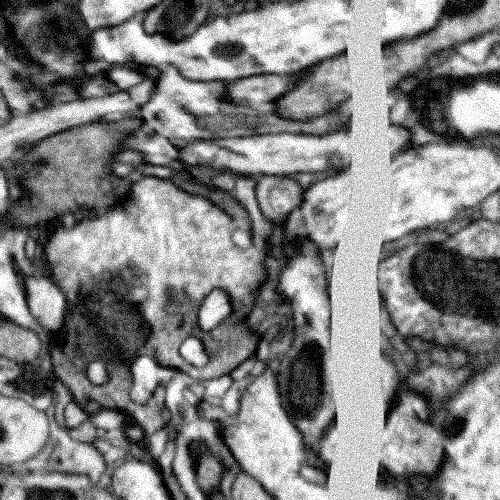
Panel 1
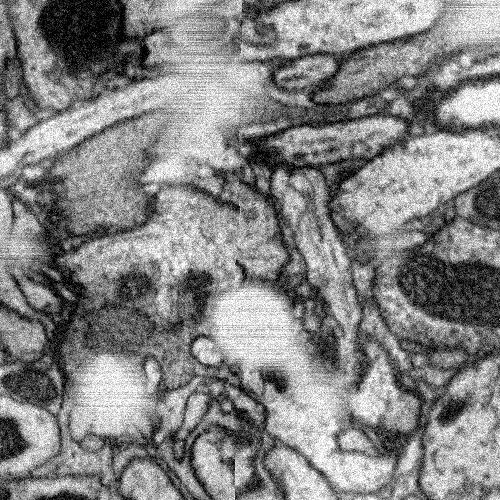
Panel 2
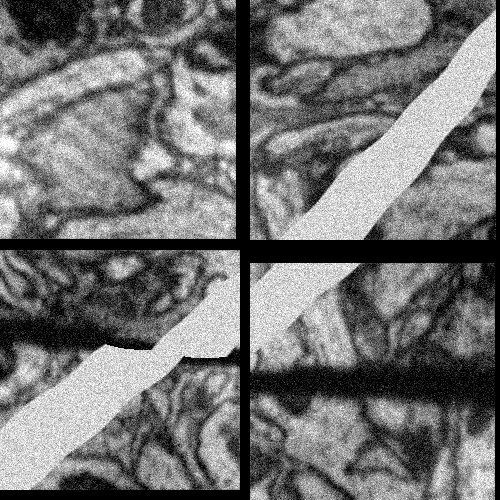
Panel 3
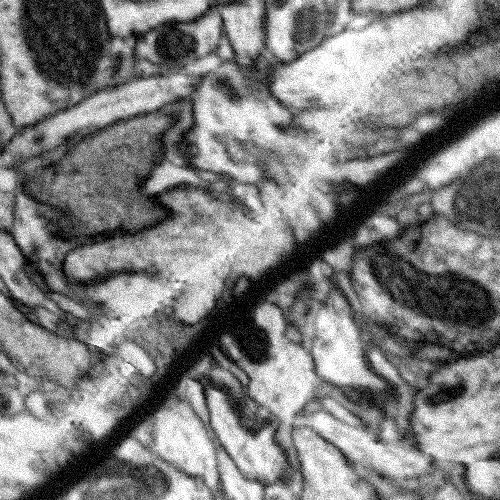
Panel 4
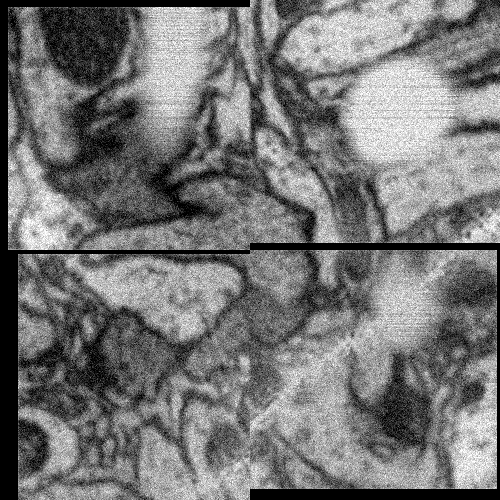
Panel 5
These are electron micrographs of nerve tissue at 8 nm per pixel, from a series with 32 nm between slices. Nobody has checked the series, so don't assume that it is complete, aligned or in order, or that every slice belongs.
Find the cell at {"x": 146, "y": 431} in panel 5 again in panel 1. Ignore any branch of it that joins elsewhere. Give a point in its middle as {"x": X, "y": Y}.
{"x": 144, "y": 488}

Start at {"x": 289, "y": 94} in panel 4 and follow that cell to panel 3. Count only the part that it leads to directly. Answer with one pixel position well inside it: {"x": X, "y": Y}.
{"x": 346, "y": 26}

